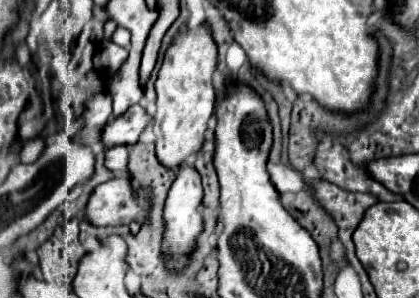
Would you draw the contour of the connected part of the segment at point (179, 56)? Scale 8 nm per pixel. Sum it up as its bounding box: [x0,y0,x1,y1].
[153,24,217,170]

